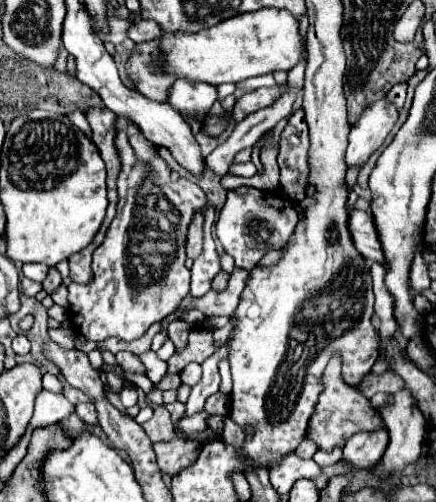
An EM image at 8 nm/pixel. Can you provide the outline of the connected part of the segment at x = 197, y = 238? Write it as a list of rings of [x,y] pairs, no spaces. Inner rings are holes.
[[[195,214],[187,234],[187,258],[191,260],[199,258],[201,250],[203,250],[203,214]]]

